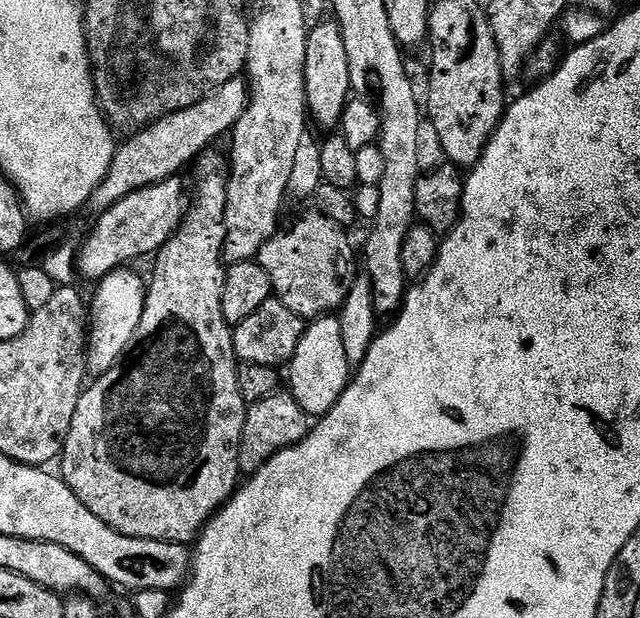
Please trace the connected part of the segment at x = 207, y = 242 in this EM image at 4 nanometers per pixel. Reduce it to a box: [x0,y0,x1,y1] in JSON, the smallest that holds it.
[61,146,249,545]

